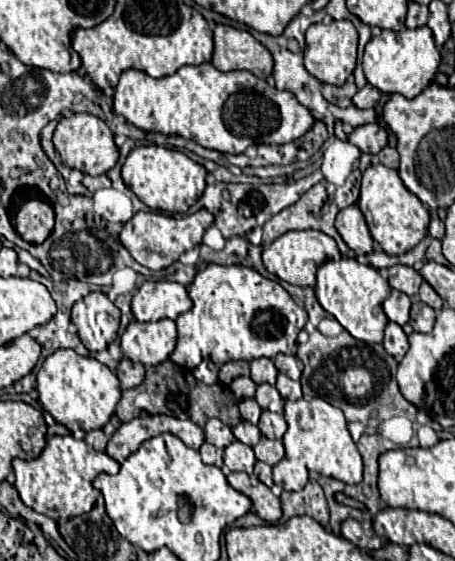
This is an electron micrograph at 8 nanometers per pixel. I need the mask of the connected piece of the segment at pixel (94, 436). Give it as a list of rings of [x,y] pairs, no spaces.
[[[93,429],[87,433],[85,441],[95,449],[95,451],[105,451],[105,445],[107,445],[107,437],[101,429]]]

